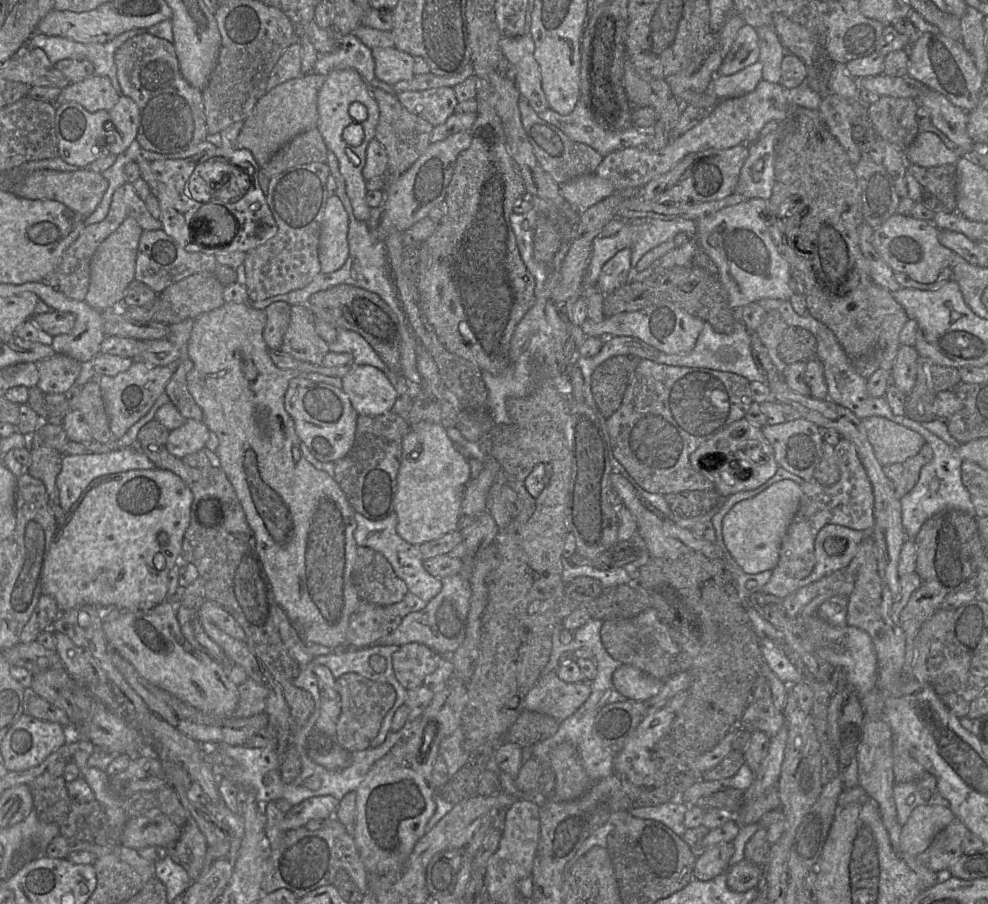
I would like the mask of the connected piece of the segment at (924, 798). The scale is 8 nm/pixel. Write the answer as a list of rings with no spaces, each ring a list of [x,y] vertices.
[[[925,774],[915,782],[895,783],[893,798],[896,807],[897,821],[904,826],[912,811],[921,805],[938,805],[949,808],[950,803],[937,790],[936,778]]]

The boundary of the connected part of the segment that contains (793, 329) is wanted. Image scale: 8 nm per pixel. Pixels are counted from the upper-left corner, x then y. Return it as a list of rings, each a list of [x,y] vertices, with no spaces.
[[[788,326],[778,345],[778,354],[787,365],[808,362],[816,358],[816,352],[815,336],[799,326]]]

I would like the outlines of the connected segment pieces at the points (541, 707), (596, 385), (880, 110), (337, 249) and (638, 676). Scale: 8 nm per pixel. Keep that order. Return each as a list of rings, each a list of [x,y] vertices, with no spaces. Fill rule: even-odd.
[[[556,671],[540,678],[524,699],[524,708],[557,719],[559,722],[572,715],[590,696],[588,682],[566,682]]]
[[[617,355],[599,364],[592,373],[591,386],[599,412],[607,419],[620,407],[625,390],[641,358]]]
[[[882,96],[868,106],[868,117],[877,137],[907,150],[917,137],[919,103],[913,98]]]
[[[336,195],[327,198],[320,237],[318,257],[321,272],[330,273],[340,269],[346,262],[348,249],[348,214]]]
[[[622,664],[613,674],[613,683],[628,700],[644,701],[657,695],[664,681],[635,666]]]

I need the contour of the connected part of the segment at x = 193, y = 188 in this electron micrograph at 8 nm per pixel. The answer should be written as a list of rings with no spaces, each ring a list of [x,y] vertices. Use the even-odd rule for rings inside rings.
[[[213,157],[197,165],[187,183],[189,196],[215,205],[237,202],[250,186],[247,173],[230,160]]]

